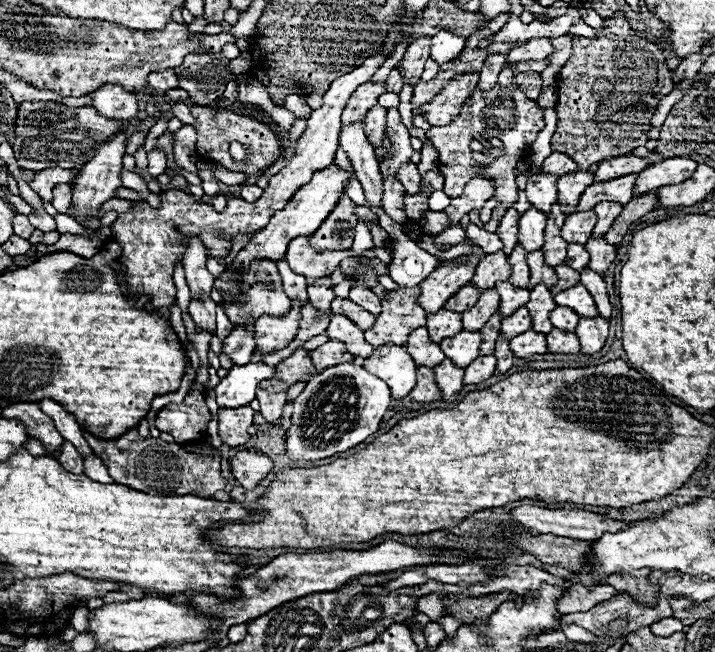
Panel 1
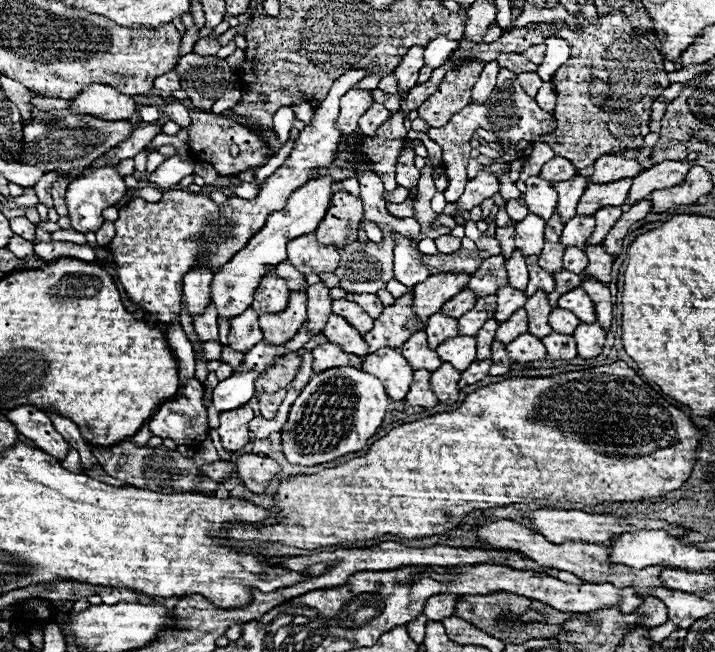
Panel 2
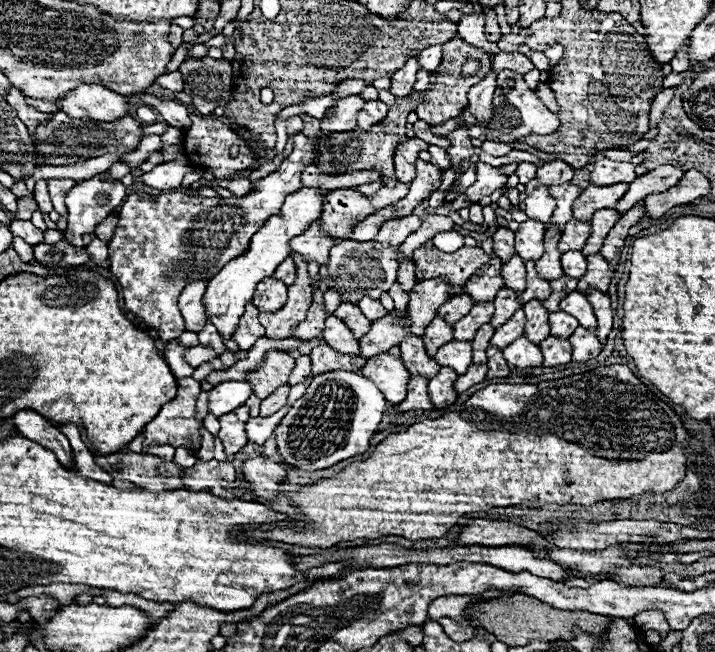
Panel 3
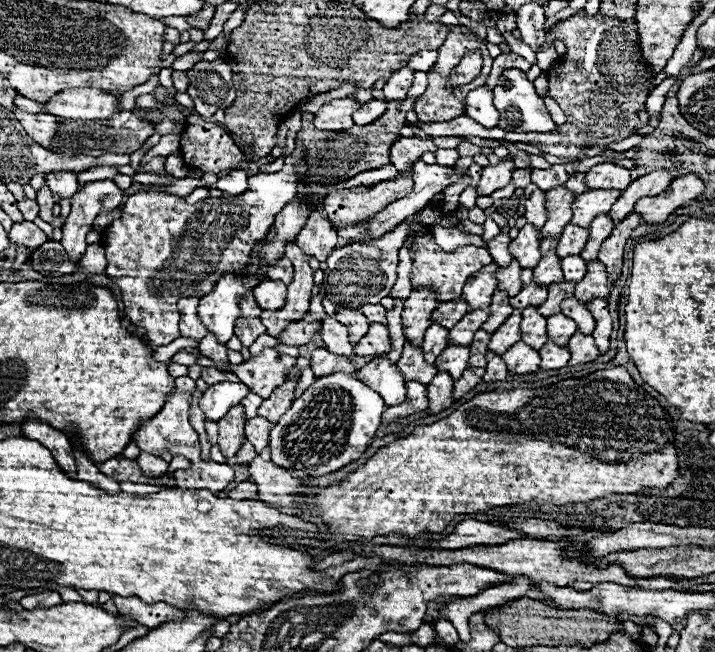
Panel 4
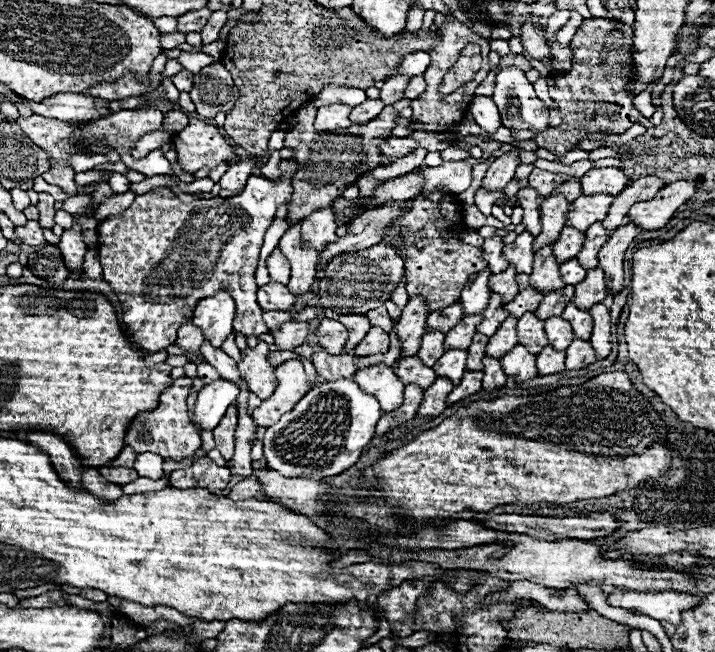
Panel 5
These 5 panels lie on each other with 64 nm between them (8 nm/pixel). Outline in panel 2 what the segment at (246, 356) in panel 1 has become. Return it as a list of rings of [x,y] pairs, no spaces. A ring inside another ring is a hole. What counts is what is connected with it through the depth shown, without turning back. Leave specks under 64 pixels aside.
[[[248,308],[246,314],[233,318],[228,334],[230,348],[238,352],[248,352],[260,340],[262,340],[262,330],[258,326],[258,314],[252,308]]]

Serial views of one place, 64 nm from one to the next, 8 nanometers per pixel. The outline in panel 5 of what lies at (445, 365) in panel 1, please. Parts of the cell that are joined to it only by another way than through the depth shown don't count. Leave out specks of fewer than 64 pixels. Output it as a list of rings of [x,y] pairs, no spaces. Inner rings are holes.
[[[436,378],[436,382],[424,390],[424,402],[418,408],[418,416],[438,416],[440,412],[446,410],[446,396],[450,394],[450,388],[454,388],[450,384],[450,380],[444,378]]]

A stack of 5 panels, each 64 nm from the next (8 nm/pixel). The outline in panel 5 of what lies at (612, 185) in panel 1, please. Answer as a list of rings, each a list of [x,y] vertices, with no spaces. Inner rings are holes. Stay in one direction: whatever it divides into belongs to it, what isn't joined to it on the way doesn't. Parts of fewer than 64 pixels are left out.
[[[596,194],[596,196],[580,196],[568,206],[566,214],[566,226],[572,226],[580,232],[586,232],[590,224],[602,222],[606,218],[606,212],[612,204],[614,196],[608,194]]]

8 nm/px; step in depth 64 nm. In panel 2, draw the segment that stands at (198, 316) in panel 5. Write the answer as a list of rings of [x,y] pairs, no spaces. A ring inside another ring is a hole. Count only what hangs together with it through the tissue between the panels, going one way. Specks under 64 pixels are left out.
[[[318,178],[294,190],[286,206],[280,212],[272,212],[266,218],[266,224],[262,226],[262,230],[250,238],[246,248],[242,248],[242,252],[238,252],[230,262],[226,262],[214,274],[212,284],[210,284],[210,302],[216,306],[220,320],[230,322],[232,318],[240,316],[252,304],[252,296],[260,284],[260,278],[268,274],[268,266],[272,268],[288,258],[286,244],[290,240],[318,228],[322,216],[326,214],[326,206],[330,206],[330,196],[336,192],[336,188],[338,186],[330,178]]]

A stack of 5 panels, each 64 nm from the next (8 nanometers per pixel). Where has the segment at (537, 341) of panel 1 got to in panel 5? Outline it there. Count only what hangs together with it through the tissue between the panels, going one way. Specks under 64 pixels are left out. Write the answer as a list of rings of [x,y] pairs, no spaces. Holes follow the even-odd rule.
[[[516,346],[508,354],[500,358],[500,366],[506,376],[514,378],[514,382],[526,382],[536,378],[536,356],[526,352],[526,348]]]

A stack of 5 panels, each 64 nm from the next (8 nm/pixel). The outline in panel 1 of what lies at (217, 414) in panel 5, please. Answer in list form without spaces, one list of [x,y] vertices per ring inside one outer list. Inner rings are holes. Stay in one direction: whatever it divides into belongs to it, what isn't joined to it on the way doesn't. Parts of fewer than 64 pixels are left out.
[[[246,364],[234,366],[226,378],[214,388],[216,402],[220,408],[240,408],[250,404],[256,398],[258,382],[270,378],[274,368],[266,364]]]

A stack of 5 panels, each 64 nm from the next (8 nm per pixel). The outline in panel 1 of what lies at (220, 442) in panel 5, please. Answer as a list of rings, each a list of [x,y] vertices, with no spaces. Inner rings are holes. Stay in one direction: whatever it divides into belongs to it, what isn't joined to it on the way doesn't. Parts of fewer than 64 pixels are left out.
[[[250,406],[242,408],[220,408],[218,410],[218,432],[224,444],[230,448],[238,448],[246,444],[252,436],[248,434],[248,428],[252,426],[254,410]]]

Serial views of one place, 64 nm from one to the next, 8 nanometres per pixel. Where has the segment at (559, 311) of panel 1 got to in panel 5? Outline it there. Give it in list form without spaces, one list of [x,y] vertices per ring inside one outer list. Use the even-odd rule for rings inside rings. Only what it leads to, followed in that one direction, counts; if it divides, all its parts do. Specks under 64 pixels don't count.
[[[548,318],[546,320],[546,336],[548,336],[548,344],[556,352],[564,352],[574,340],[572,328],[564,318]]]

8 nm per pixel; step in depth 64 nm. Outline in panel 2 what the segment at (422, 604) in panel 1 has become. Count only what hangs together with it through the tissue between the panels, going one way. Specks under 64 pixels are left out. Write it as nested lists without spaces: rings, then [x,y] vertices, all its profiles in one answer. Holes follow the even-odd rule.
[[[432,596],[426,602],[424,614],[428,616],[428,620],[438,620],[440,622],[440,620],[448,618],[448,614],[454,616],[456,602],[458,602],[458,596]]]

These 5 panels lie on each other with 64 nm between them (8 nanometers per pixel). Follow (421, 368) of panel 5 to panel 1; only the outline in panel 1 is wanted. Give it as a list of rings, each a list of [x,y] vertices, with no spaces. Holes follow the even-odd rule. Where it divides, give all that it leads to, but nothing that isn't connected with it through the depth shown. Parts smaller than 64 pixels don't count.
[[[416,328],[408,336],[406,352],[412,356],[412,360],[418,366],[430,366],[430,368],[434,368],[434,366],[438,366],[444,360],[442,350],[438,348],[438,344],[432,344],[430,342],[426,328]]]

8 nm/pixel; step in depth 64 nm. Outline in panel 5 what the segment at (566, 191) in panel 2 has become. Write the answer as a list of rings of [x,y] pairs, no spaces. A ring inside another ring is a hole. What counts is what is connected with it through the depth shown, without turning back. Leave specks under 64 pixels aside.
[[[548,196],[542,200],[542,206],[540,206],[542,232],[534,238],[534,252],[558,240],[558,232],[562,232],[564,228],[566,208],[568,208],[568,200],[564,196]]]

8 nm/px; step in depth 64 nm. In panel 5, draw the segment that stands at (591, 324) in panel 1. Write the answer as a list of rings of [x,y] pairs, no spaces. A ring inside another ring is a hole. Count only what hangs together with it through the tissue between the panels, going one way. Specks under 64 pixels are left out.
[[[574,340],[566,350],[566,370],[580,370],[596,362],[594,350],[586,340]]]

